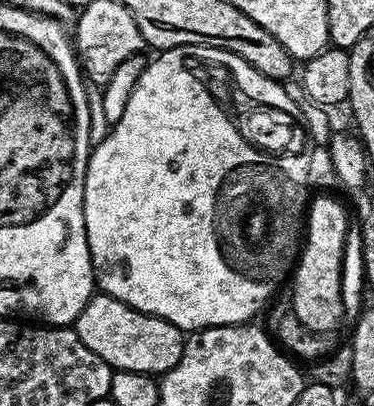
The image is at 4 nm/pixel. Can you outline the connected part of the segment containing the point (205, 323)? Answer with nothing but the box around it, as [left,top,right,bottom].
[84,45,294,333]

